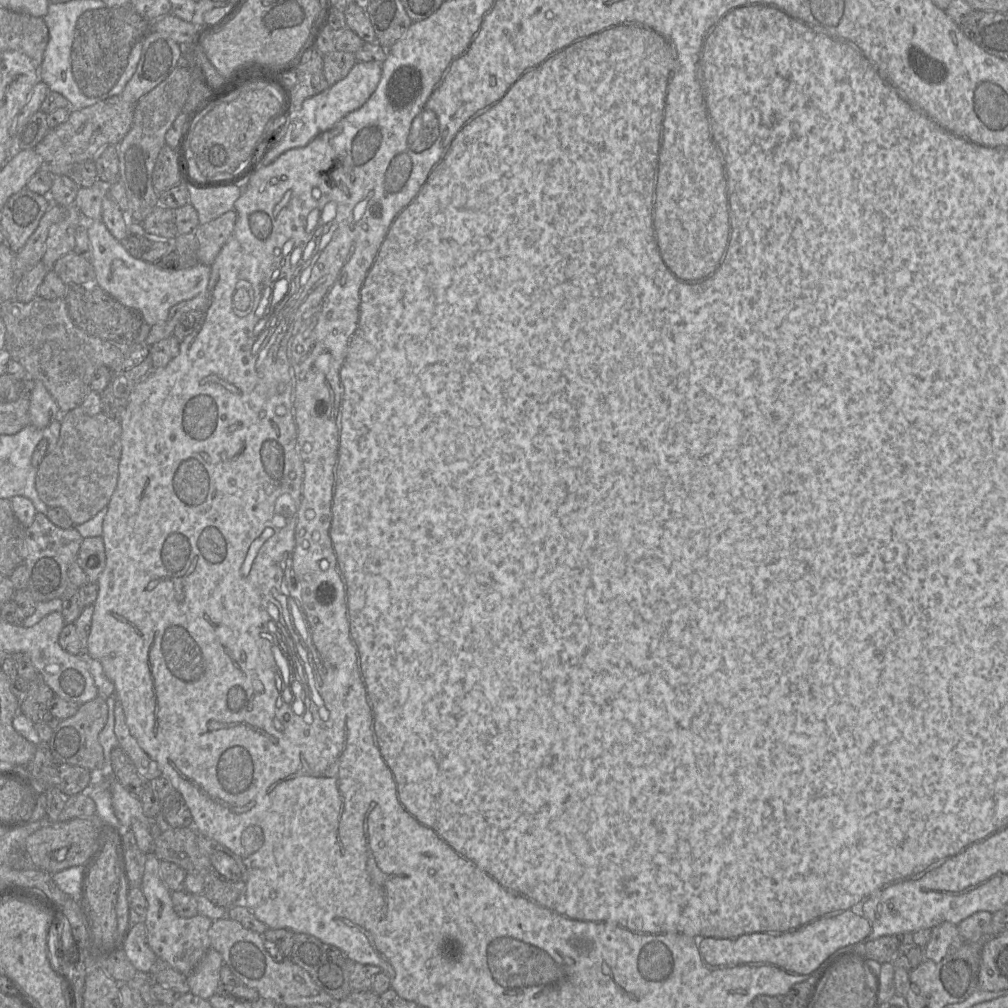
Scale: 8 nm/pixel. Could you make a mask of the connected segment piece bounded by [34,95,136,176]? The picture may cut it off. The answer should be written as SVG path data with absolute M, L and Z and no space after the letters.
M120 95L80 110L70 110L68 119L50 129L34 147L42 158L41 170L53 176L66 175L73 165L94 160L104 147L118 145L131 129L135 105L123 100Z

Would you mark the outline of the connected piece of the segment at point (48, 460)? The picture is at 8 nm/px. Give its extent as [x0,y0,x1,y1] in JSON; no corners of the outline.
[35,406,121,525]

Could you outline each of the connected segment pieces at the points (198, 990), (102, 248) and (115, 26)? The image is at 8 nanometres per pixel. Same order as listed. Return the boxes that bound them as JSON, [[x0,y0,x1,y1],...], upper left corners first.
[[187,948,224,1000],[86,221,211,326],[71,4,152,97]]

